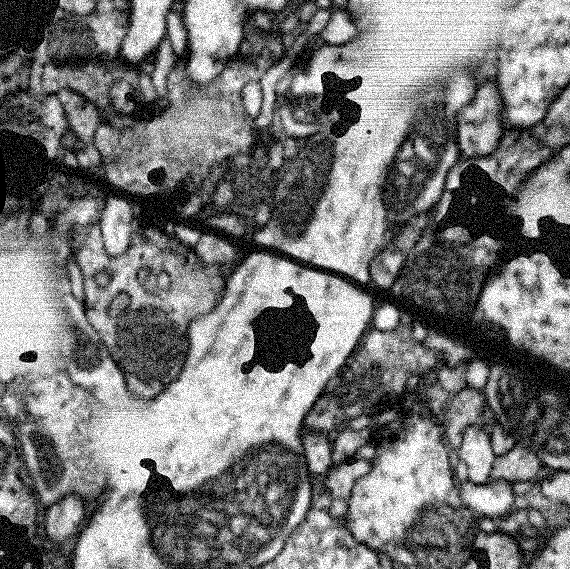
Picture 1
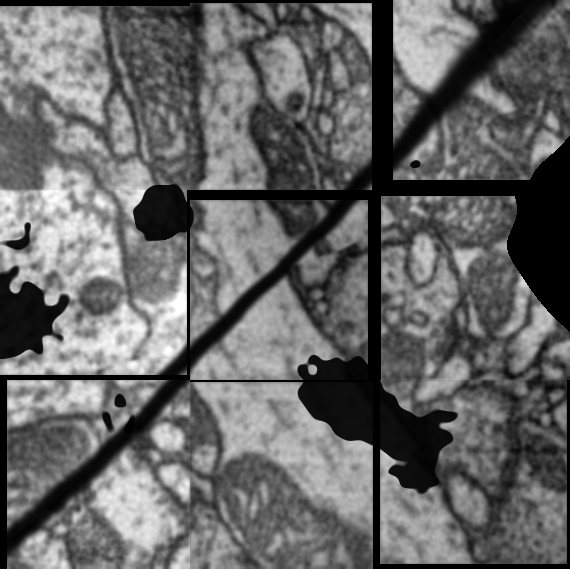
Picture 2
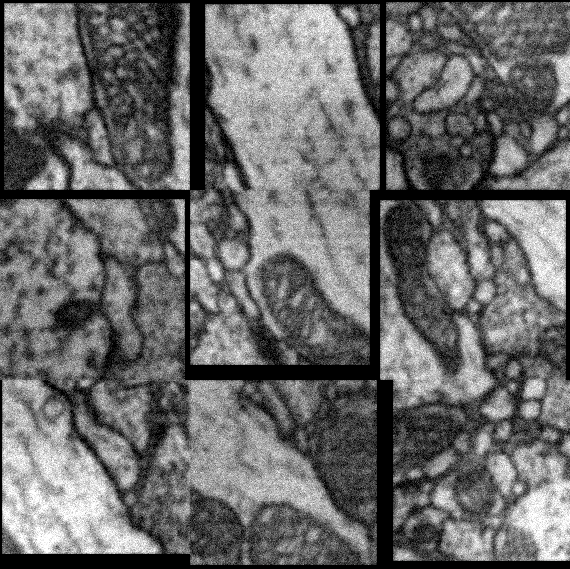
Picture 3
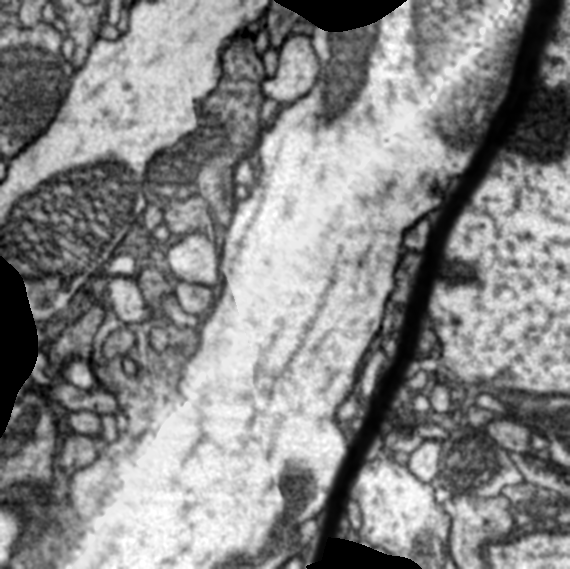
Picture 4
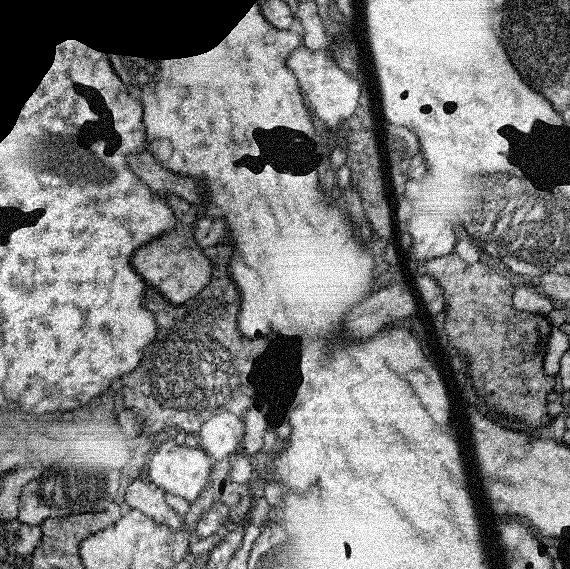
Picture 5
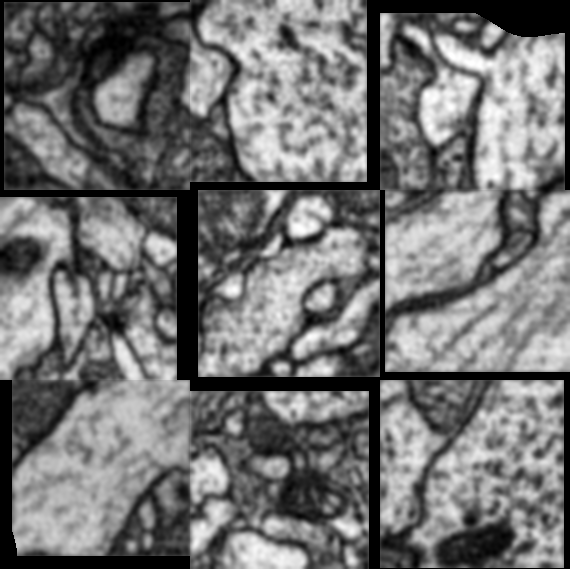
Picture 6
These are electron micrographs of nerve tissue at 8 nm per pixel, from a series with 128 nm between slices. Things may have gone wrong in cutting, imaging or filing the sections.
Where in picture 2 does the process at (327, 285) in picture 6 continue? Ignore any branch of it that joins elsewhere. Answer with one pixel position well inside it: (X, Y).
(422, 257)

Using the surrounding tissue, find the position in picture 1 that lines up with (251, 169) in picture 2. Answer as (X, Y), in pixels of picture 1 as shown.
(342, 177)

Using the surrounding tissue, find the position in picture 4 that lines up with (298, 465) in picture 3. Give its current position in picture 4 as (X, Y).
(82, 114)

